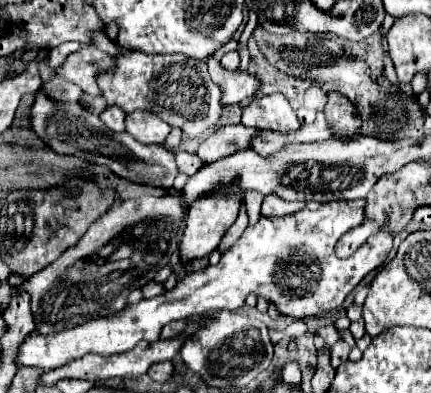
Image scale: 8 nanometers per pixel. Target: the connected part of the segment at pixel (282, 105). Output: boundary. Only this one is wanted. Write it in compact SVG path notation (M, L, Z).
M268 94L254 98L242 110L242 124L278 132L294 132L302 126L284 94Z

